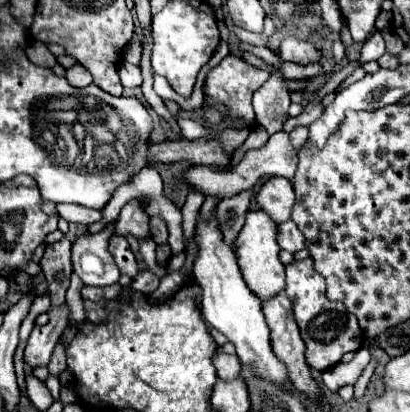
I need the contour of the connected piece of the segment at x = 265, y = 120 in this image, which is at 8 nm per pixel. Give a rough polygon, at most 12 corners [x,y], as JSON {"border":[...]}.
{"border":[[277,70],[253,94],[257,122],[273,136],[289,118],[289,90]]}

